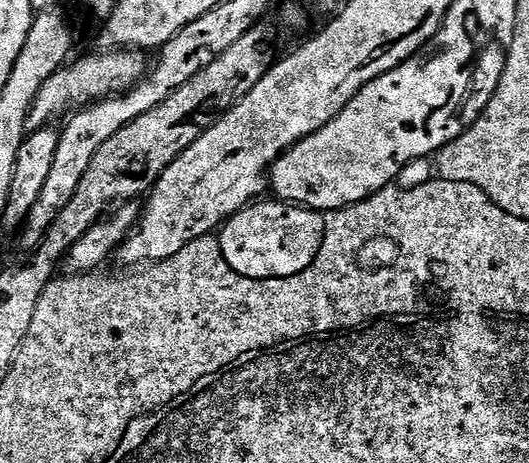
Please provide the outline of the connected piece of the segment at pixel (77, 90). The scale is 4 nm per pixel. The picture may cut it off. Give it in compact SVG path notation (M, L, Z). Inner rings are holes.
M115 49L93 54L84 59L75 58L69 65L63 66L61 71L48 77L44 85L40 85L40 93L36 93L36 101L32 101L32 109L28 113L27 132L50 127L57 115L65 116L71 109L88 107L99 99L109 99L111 95L128 92L147 74L148 59L141 51Z

